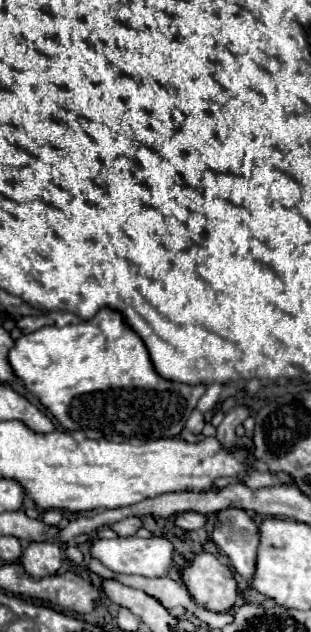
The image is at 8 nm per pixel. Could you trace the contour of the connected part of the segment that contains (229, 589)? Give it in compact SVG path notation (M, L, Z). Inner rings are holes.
M198 552L186 566L180 568L180 576L190 596L206 610L228 612L238 598L232 570L208 552Z

